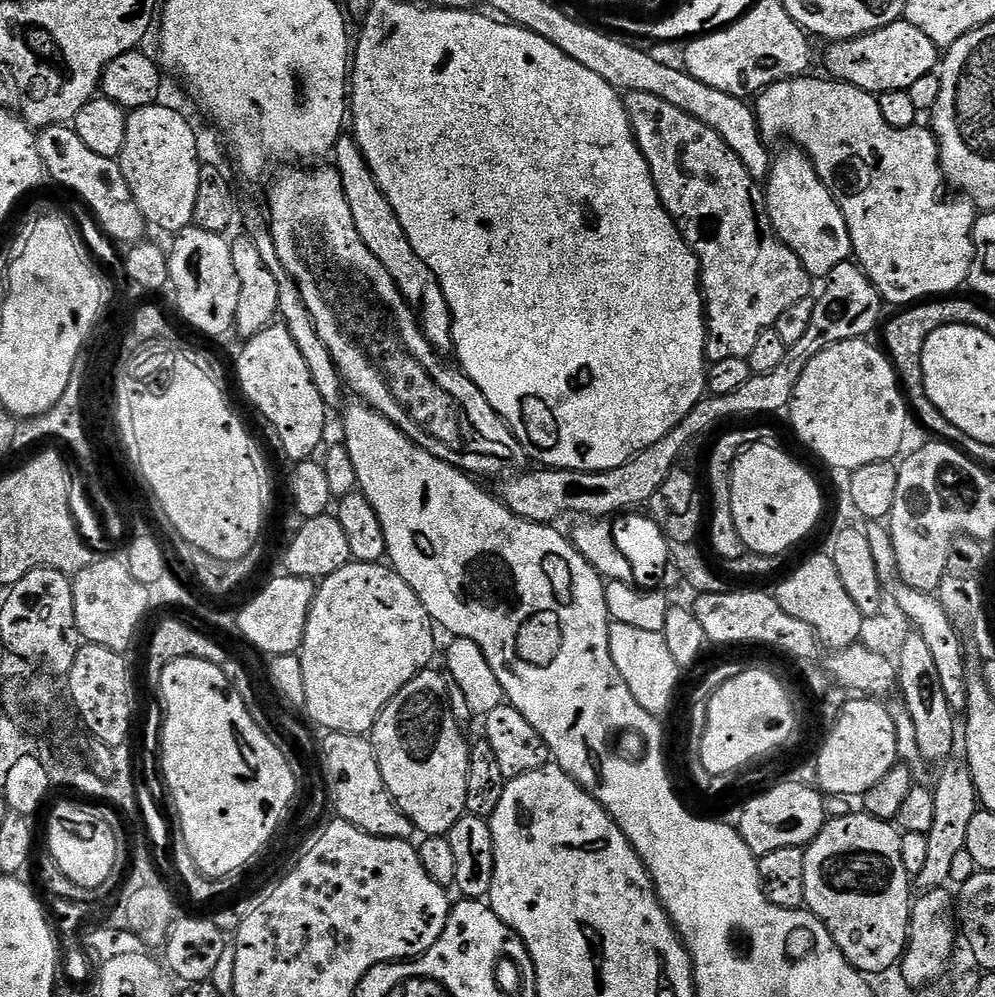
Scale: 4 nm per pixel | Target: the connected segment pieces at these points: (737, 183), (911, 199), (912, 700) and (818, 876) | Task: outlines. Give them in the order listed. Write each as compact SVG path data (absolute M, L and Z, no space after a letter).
M629 92L623 101L628 121L632 123L632 132L652 171L660 200L684 235L684 241L700 260L707 359L711 363L723 362L726 358L747 360L758 338L768 328L776 327L778 318L782 318L785 310L790 310L794 302L802 302L802 298L813 295L813 277L808 275L800 259L776 237L772 219L768 217L765 189L750 176L738 154L734 154L734 150L730 150L730 146L726 146L726 142L722 142L722 138L718 138L710 126L678 110L678 106L670 106L670 102L654 98L654 94Z
M812 74L796 76L792 80L783 80L759 93L754 100L754 111L756 121L760 127L760 133L765 141L773 142L779 136L789 136L791 143L806 153L816 168L818 178L830 190L830 194L838 202L842 214L846 218L846 226L852 243L852 256L855 263L863 268L865 276L872 279L872 284L879 290L881 301L885 305L900 304L896 306L911 306L917 302L923 302L929 298L943 298L949 294L956 294L961 291L960 287L968 284L968 275L974 262L974 246L972 245L972 228L976 225L978 209L971 200L967 198L956 198L960 200L940 200L940 191L946 188L944 172L940 169L940 147L936 141L936 134L931 127L913 126L910 128L895 128L882 118L879 99L873 93L855 88L853 84L842 84L839 80L823 78L815 80Z
M912 634L903 643L902 652L896 665L896 683L902 703L914 720L915 737L925 761L936 760L939 756L953 755L952 747L958 744L958 716L947 704L945 691L938 678L935 664L926 641L920 635Z
M857 810L837 820L829 819L821 832L804 848L804 903L807 911L824 923L838 950L842 950L848 961L868 978L873 978L879 972L888 972L892 967L895 969L901 963L908 945L914 884L906 865L902 863L901 835L901 829L895 823L879 820L863 810Z

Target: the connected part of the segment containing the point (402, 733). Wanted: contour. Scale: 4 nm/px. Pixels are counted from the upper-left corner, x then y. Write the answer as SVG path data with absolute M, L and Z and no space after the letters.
M432 671L419 672L413 680L406 682L406 686L402 686L402 690L398 690L398 694L394 694L392 701L376 719L370 739L378 758L378 770L382 770L382 782L386 782L392 800L400 807L402 814L410 818L417 833L447 836L449 830L466 815L464 807L470 744L464 741L462 727L448 708L445 677Z

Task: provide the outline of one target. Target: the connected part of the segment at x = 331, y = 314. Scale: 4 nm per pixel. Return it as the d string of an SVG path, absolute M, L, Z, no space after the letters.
M284 166L279 169L280 172L276 176L276 181L268 188L268 208L266 207L266 215L268 223L271 225L271 232L274 240L274 250L277 251L278 258L282 265L292 276L294 282L298 284L301 291L302 300L309 310L310 318L317 328L317 334L325 343L326 350L333 356L333 362L343 377L343 383L353 388L357 392L359 399L369 407L381 412L391 424L396 424L400 430L412 439L413 444L417 444L422 450L426 450L430 454L434 454L434 458L444 460L447 464L453 464L456 468L471 474L476 478L484 478L480 476L496 476L503 477L505 474L515 473L517 470L525 467L526 453L518 442L518 438L508 428L508 423L499 416L494 410L494 406L490 406L490 402L486 402L486 398L482 394L482 390L478 390L478 386L474 386L474 382L468 376L465 376L459 367L447 364L445 357L436 351L427 338L424 337L424 331L420 328L420 323L416 321L416 315L413 314L412 308L402 298L402 294L398 290L398 286L394 282L394 278L390 278L390 274L386 274L386 266L382 266L382 262L378 262L378 258L374 258L374 254L370 254L366 242L362 242L362 238L358 238L358 226L354 226L354 214L350 214L350 202L346 202L346 194L342 190L342 178L335 167L320 168L324 166Z

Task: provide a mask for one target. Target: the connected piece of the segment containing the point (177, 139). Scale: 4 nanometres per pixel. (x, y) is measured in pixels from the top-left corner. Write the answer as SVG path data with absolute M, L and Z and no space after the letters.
M157 102L145 108L133 108L128 112L126 122L126 142L120 151L120 169L130 186L130 194L134 194L134 202L138 202L138 210L142 210L145 221L164 232L175 234L189 227L194 218L194 198L198 198L198 174L202 157L196 149L196 132L188 125L188 120L180 112L167 108L164 102Z

